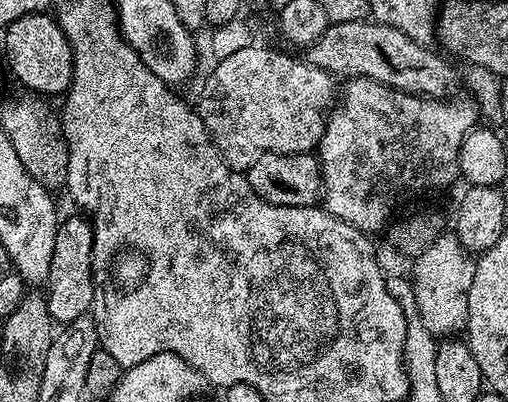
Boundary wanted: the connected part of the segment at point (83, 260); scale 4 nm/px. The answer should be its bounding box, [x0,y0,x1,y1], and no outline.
[44,215,94,325]

